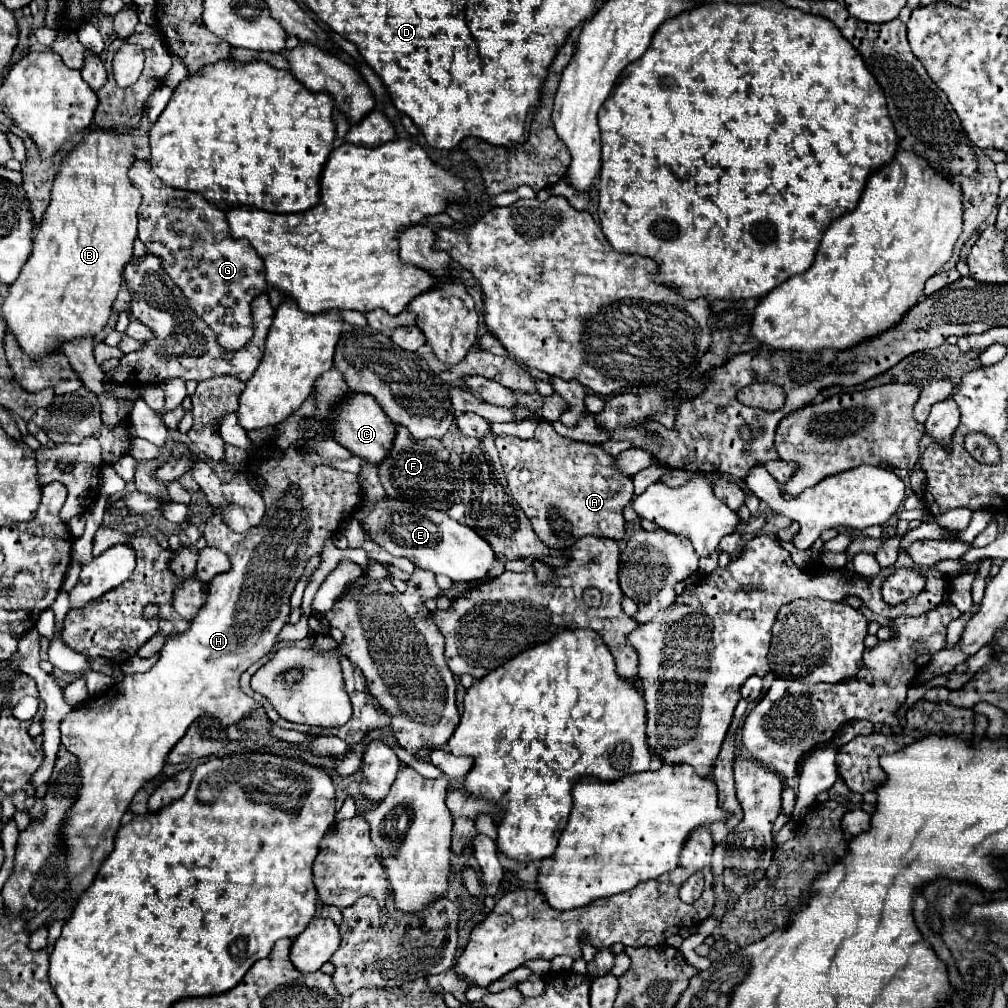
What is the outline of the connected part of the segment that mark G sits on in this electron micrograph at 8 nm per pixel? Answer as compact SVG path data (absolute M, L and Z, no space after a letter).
M135 161L129 169L131 185L141 193L139 231L145 251L161 259L161 267L187 297L189 307L215 333L217 343L233 353L253 339L251 301L267 291L261 255L247 239L233 239L223 209L207 203L203 195L167 187L157 179L147 161Z

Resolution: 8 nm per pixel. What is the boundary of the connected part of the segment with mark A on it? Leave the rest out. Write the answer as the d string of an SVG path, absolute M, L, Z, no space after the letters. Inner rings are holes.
M539 427L531 439L517 439L511 435L497 435L495 447L499 451L499 459L505 469L505 477L509 483L509 489L513 493L513 499L517 499L519 507L529 517L537 537L549 547L549 549L567 549L573 541L585 535L597 535L597 537L609 537L609 539L623 539L625 535L625 519L623 519L623 507L633 499L633 481L631 475L615 469L615 457L605 453L601 445L581 443L567 437L557 435L551 427ZM557 513L563 519L563 529L557 529L551 521L551 515Z

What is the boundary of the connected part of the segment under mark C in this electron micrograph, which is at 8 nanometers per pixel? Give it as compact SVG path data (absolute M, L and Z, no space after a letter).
M349 395L333 415L333 439L341 443L345 449L349 449L353 455L379 465L391 451L393 439L395 439L395 423L377 407L377 401L369 395Z

